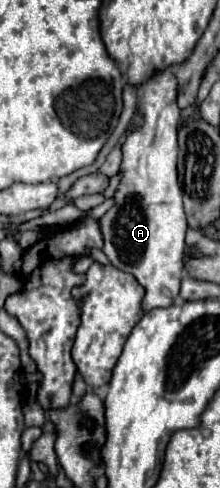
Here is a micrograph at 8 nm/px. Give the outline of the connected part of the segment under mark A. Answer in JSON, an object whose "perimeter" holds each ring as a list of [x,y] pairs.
{"perimeter":[[[171,69],[157,73],[141,85],[141,99],[137,109],[143,113],[145,123],[131,131],[123,143],[123,177],[115,191],[117,205],[101,219],[101,233],[105,239],[103,253],[111,263],[131,273],[145,289],[141,309],[169,307],[179,295],[185,257],[187,221],[181,203],[181,189],[177,181],[177,79]]]}

